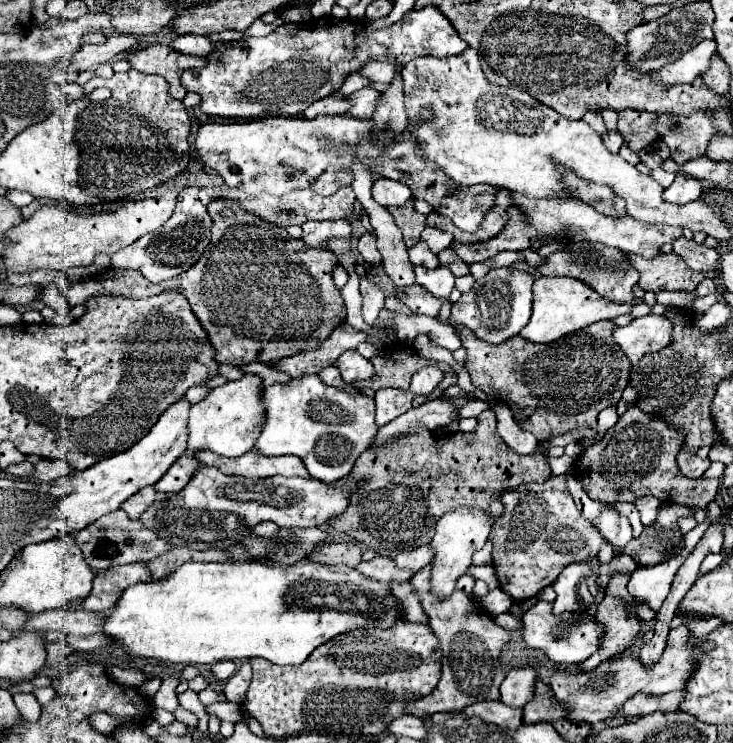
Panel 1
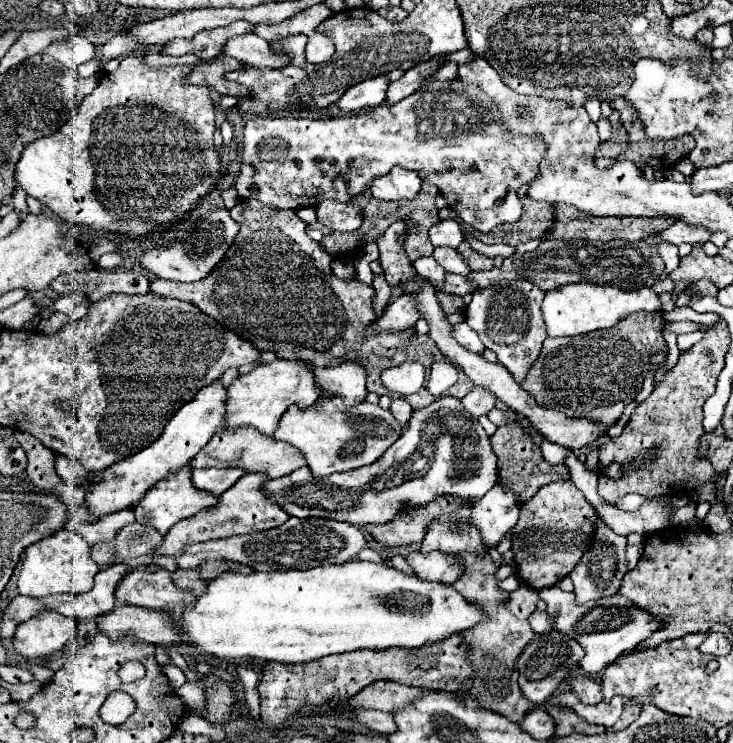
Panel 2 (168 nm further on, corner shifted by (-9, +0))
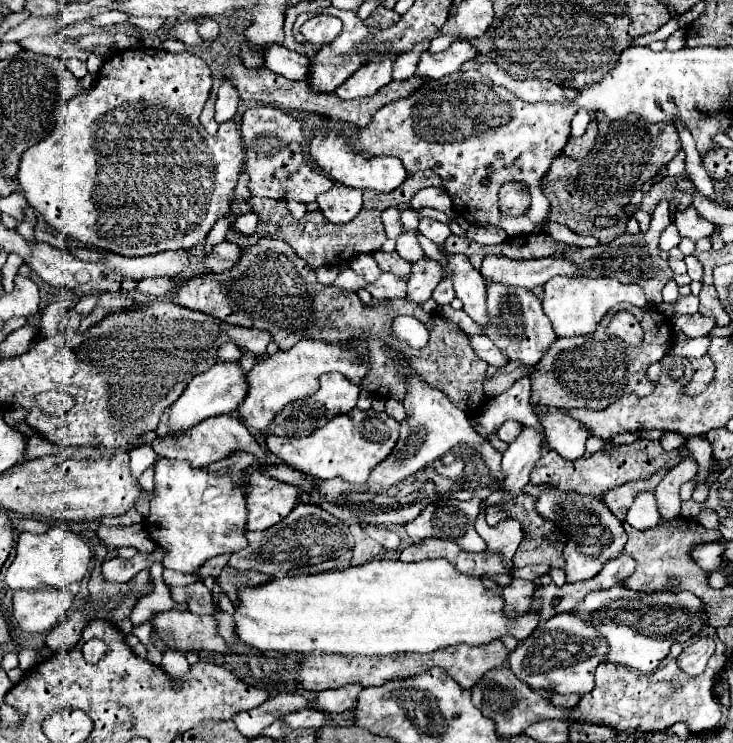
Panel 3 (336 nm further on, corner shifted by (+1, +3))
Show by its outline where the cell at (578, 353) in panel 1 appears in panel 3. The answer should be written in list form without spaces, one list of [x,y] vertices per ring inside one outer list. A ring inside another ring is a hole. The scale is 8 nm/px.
[[[620,304],[616,310],[628,310],[632,312],[642,328],[644,328],[644,340],[640,348],[628,348],[622,340],[612,338],[606,334],[610,314],[602,318],[596,332],[592,336],[574,336],[574,338],[558,338],[550,350],[544,354],[544,358],[536,364],[536,372],[532,374],[532,402],[556,406],[562,410],[570,408],[590,408],[590,410],[604,410],[608,404],[616,402],[620,396],[628,392],[636,392],[638,396],[650,394],[654,390],[654,382],[648,378],[646,370],[658,362],[668,350],[672,348],[672,324],[668,316],[658,312],[652,306],[636,308],[630,304]]]

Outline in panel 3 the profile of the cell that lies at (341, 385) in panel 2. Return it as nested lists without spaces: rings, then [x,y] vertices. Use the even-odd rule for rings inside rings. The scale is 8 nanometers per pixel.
[[[338,372],[324,374],[320,380],[320,390],[316,394],[312,394],[312,398],[298,400],[296,404],[288,404],[288,408],[284,408],[284,412],[278,412],[276,420],[272,420],[268,432],[272,436],[296,436],[296,438],[310,436],[312,432],[316,432],[316,428],[322,428],[324,424],[328,424],[328,420],[332,420],[332,416],[352,412],[356,408],[360,391],[359,386],[352,384]]]

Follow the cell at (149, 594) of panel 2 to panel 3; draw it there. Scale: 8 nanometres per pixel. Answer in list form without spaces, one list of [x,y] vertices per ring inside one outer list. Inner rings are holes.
[[[202,582],[190,584],[190,586],[171,587],[170,595],[176,603],[188,602],[190,612],[194,614],[212,614],[214,616],[218,610],[212,598],[212,590]]]

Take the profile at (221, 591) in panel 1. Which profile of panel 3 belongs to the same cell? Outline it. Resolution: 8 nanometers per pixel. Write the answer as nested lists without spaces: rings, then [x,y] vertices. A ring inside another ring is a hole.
[[[374,560],[350,566],[342,572],[324,572],[308,576],[278,576],[276,580],[240,590],[240,606],[236,608],[236,636],[258,648],[260,652],[296,652],[296,654],[348,654],[348,656],[386,656],[400,652],[428,654],[446,646],[468,644],[484,646],[492,640],[512,636],[526,640],[540,622],[540,604],[530,604],[524,616],[508,618],[504,614],[504,598],[484,588],[480,578],[462,576],[448,560],[420,560],[404,564],[400,560]]]

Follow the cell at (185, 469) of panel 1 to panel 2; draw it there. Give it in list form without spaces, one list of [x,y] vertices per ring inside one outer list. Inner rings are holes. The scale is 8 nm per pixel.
[[[192,469],[192,483],[198,489],[222,495],[230,489],[246,471],[244,469]]]

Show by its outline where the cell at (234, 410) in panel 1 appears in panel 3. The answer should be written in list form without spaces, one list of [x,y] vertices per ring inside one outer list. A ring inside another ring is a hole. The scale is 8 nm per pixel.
[[[300,340],[290,350],[278,350],[276,354],[260,360],[246,376],[250,388],[248,396],[238,408],[242,422],[254,430],[268,428],[268,424],[286,404],[312,396],[320,386],[320,376],[332,370],[344,374],[352,384],[360,386],[368,374],[368,342],[348,340],[346,344],[330,344],[320,340]]]

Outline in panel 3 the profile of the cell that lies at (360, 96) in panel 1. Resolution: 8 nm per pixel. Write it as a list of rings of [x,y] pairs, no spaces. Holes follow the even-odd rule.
[[[452,42],[450,48],[444,52],[438,52],[438,54],[424,52],[416,74],[426,78],[442,78],[442,76],[460,72],[462,64],[474,60],[478,54],[480,52],[470,42]]]

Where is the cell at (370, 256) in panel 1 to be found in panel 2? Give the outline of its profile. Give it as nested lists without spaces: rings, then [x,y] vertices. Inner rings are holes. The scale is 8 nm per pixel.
[[[398,221],[390,225],[382,235],[378,235],[378,249],[380,249],[380,265],[384,269],[384,277],[390,285],[398,285],[402,281],[408,281],[414,275],[414,267],[410,259],[406,257],[404,245],[398,243],[398,239],[406,233],[404,221]]]

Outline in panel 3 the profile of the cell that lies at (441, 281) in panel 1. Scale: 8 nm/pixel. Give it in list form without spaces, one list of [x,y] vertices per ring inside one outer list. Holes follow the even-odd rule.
[[[402,228],[402,234],[396,238],[396,252],[408,260],[408,262],[416,262],[424,256],[420,244],[418,244],[418,236],[416,236],[416,230],[404,230]]]

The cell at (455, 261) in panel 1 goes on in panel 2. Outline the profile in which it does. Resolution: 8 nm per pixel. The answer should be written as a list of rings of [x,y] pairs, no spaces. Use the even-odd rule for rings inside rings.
[[[465,240],[457,247],[457,251],[470,265],[472,271],[487,271],[494,268],[493,259],[474,251]]]

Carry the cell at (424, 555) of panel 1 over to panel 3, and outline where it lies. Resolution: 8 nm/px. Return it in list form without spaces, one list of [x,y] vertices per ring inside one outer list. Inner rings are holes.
[[[470,498],[466,502],[460,502],[460,500],[440,500],[436,504],[430,504],[426,506],[416,520],[412,520],[410,524],[406,524],[406,532],[408,536],[414,540],[414,542],[422,542],[424,538],[444,538],[444,540],[454,540],[456,544],[460,544],[462,550],[468,550],[468,552],[482,552],[486,548],[486,542],[478,536],[478,532],[474,530],[474,520],[478,516],[478,506],[480,506],[480,500],[478,498]],[[452,510],[462,510],[462,514],[458,512],[452,512]]]

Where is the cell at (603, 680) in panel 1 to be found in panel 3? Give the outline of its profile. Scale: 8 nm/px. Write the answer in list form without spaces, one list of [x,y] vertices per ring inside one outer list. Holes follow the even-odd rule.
[[[552,692],[552,694],[548,696],[548,700],[552,700],[552,704],[556,704],[558,708],[574,708],[574,706],[578,704],[580,696],[578,696],[578,694],[568,694],[568,696],[562,696],[562,694]]]

